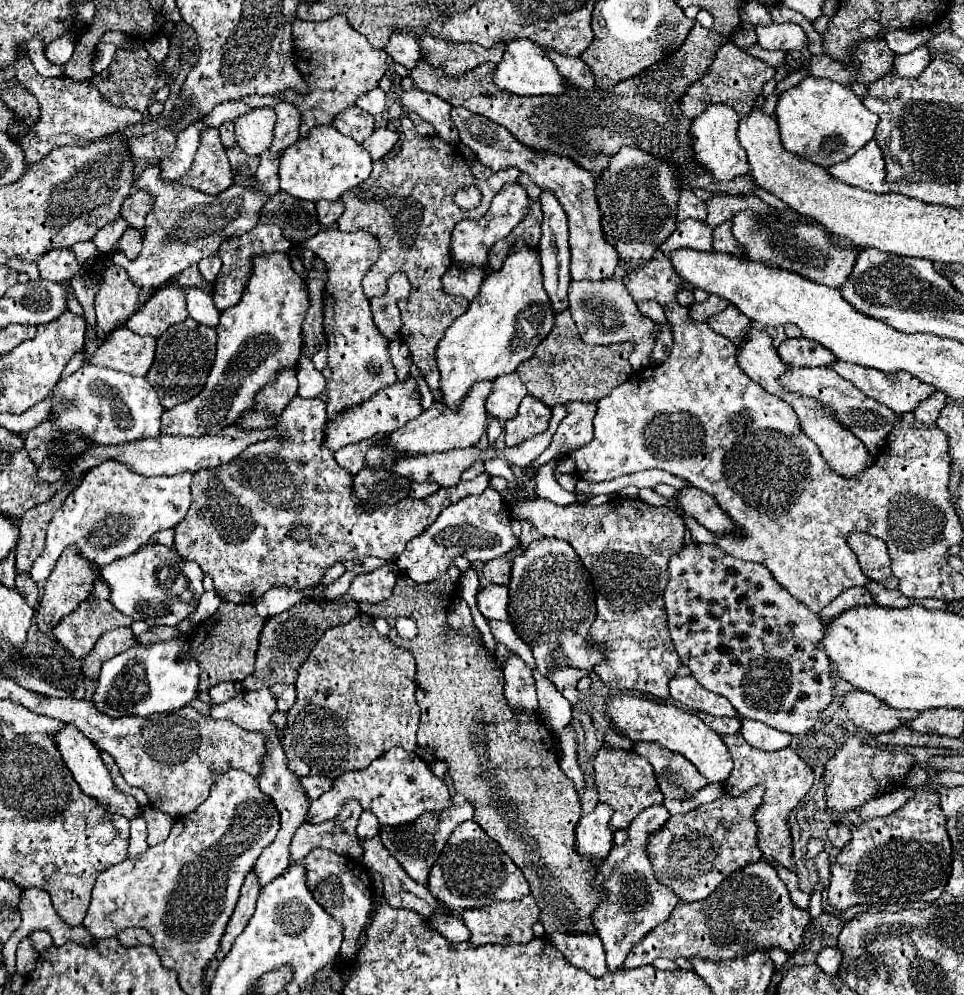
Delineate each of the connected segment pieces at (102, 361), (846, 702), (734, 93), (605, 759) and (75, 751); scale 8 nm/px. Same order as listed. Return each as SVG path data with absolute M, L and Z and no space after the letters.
M120 326L98 346L90 364L144 378L154 362L154 350L156 338L138 336L130 328Z
M846 692L842 698L842 708L848 716L848 720L868 732L868 734L878 734L878 732L886 732L886 730L894 730L898 726L902 726L906 720L916 718L916 714L912 710L894 710L890 706L886 706L882 700L874 698L874 694L870 692Z
M732 42L724 44L718 52L716 52L716 60L712 62L708 74L704 78L700 78L698 82L694 82L684 98L682 98L682 112L686 114L686 118L694 118L698 116L708 104L730 104L736 112L748 112L750 106L756 102L756 98L762 92L762 86L774 78L774 68L766 62L762 62L760 58L750 56L748 52L740 50L738 46L734 46Z
M604 744L602 750L598 750L596 754L594 770L596 770L596 786L600 794L598 800L610 804L614 810L614 816L610 820L614 830L626 828L644 808L662 804L664 800L650 762L638 756L634 750L618 750L618 748L610 748Z
M66 724L62 730L58 730L54 734L54 744L60 750L62 760L66 762L68 770L72 772L74 780L80 784L80 788L82 788L84 794L96 798L106 810L110 810L114 814L120 814L120 816L124 816L128 820L132 820L132 818L136 818L140 814L140 806L138 806L136 798L126 796L126 794L122 794L120 790L114 788L110 772L106 770L106 766L104 766L104 762L100 758L100 750L86 736L82 736L82 732L74 724Z

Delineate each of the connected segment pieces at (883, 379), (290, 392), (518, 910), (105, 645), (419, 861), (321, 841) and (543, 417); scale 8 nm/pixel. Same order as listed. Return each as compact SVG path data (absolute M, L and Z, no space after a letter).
M836 360L832 364L832 370L836 374L840 374L842 378L850 380L856 388L860 388L866 396L886 404L888 408L892 408L896 414L904 414L904 412L912 412L924 398L928 398L932 392L934 392L934 386L914 378L912 374L906 374L906 372L898 372L898 374L886 374L886 372L880 372L880 370L874 370L874 368L862 368L858 364L850 364L850 362L842 362L842 360Z
M282 370L278 374L278 382L274 386L266 386L256 398L254 410L250 414L242 416L242 426L244 428L272 428L274 422L280 420L284 406L296 396L298 392L298 380L296 380L296 370Z
M528 894L520 900L510 902L492 902L486 908L470 908L462 910L462 922L470 930L470 944L484 946L484 944L526 944L532 940L532 926L540 918L540 908L536 900Z
M114 628L110 632L102 634L100 640L96 642L96 646L92 648L92 652L82 660L82 674L88 680L96 682L98 676L100 676L100 666L106 660L110 660L116 654L122 654L128 648L138 646L138 644L140 642L136 640L136 636L134 636L134 632L130 628Z
M454 794L452 796L452 804L450 810L444 810L442 814L430 814L426 818L418 818L418 822L414 826L402 826L398 830L390 830L388 826L380 830L380 840L382 844L390 850L390 854L402 864L402 868L408 872L408 876L418 882L420 886L428 884L428 874L434 866L434 862L438 860L442 848L446 846L448 836L454 832L454 828L460 822L466 822L474 816L474 806L462 796L462 794Z
M346 802L340 814L324 824L304 822L292 836L290 862L294 864L302 860L318 846L332 850L336 854L342 854L344 858L362 860L364 856L362 840L356 834L360 814L362 814L362 808L358 806L358 802Z
M526 396L520 404L518 416L514 420L508 420L504 426L506 444L514 446L526 438L546 432L550 418L552 418L552 410L546 404L542 404L534 396Z

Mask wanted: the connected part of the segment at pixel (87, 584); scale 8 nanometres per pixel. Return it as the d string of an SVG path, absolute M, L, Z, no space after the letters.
M76 546L66 548L62 552L62 556L58 558L52 574L46 580L44 594L42 594L42 600L38 604L38 612L36 612L36 626L38 626L38 630L42 634L50 632L66 614L74 612L80 606L80 602L90 596L92 588L94 588L94 570L92 570L90 562L78 552Z

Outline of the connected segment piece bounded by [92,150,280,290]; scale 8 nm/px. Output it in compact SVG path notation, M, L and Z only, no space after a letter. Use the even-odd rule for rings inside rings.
M264 150L260 155L261 161L256 172L256 186L254 188L238 188L232 186L218 196L206 196L190 186L182 184L166 184L160 180L160 170L156 166L144 170L138 176L138 188L150 190L156 196L154 210L150 210L150 216L146 216L146 232L144 232L144 248L140 256L132 262L124 256L124 252L118 248L122 234L126 232L126 220L118 218L118 222L106 224L98 234L92 238L98 250L100 260L110 260L114 266L124 266L128 272L128 278L134 286L142 290L156 290L166 280L170 280L170 270L174 270L174 276L178 276L188 266L198 264L198 270L202 278L214 278L214 264L220 264L220 256L216 254L220 244L226 238L246 234L258 224L258 212L268 196L276 194L278 188L278 166L280 166L280 154L272 154L272 150ZM160 214L176 214L176 222L168 224L160 220Z

